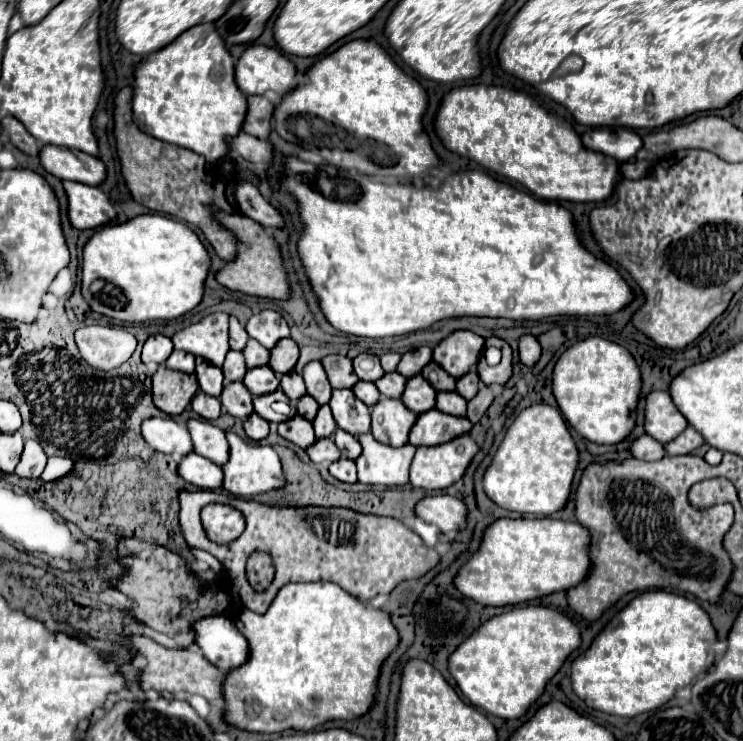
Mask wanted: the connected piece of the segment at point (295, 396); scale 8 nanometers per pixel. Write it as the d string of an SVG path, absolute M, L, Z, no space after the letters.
M286 373L280 381L280 387L282 391L290 397L290 401L296 405L300 397L304 397L306 393L306 385L304 385L304 379L298 375L298 373Z

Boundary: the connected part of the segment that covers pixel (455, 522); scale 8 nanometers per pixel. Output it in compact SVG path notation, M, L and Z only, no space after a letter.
M450 495L426 497L416 505L416 515L426 523L436 525L442 533L462 531L466 527L468 509L462 499Z

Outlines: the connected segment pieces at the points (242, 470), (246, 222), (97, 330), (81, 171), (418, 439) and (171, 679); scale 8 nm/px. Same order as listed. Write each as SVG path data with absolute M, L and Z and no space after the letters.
M228 433L230 443L230 461L222 467L224 471L224 489L238 497L254 497L286 485L286 475L282 471L282 463L278 453L272 447L262 445L248 445L242 437Z
M218 213L216 219L228 227L230 231L234 231L238 235L238 259L228 263L218 275L216 279L232 289L232 291L240 291L244 295L252 295L252 297L264 297L264 299L280 299L280 301L288 301L290 299L290 281L288 281L288 273L284 269L284 261L282 261L282 251L278 247L278 243L274 241L274 237L256 221L252 221L246 215L226 215L226 213Z
M90 325L76 331L76 345L90 367L110 371L130 359L136 349L136 337L112 325Z
M44 145L40 151L40 161L48 173L62 181L80 181L84 185L100 185L106 179L106 167L98 157L88 153Z
M430 409L418 417L410 431L410 443L414 447L434 447L446 441L452 441L460 435L466 435L472 429L472 423L464 417L444 415L438 409Z
M130 637L132 641L132 653L134 655L144 655L148 659L148 667L142 669L142 689L154 689L154 691L168 691L168 693L178 693L178 691L188 691L194 695L202 695L208 701L224 699L224 673L218 671L208 659L202 655L190 651L190 649L168 649L160 643L156 643L150 637Z

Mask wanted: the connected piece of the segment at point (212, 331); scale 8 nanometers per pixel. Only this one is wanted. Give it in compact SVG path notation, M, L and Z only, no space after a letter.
M212 313L202 321L178 331L172 337L174 349L200 355L222 367L226 353L230 351L228 345L228 315L226 313Z

